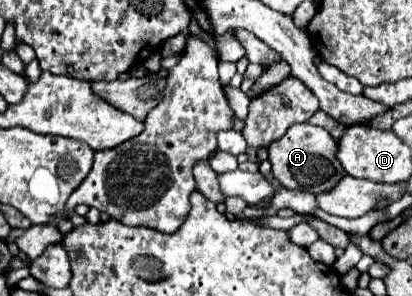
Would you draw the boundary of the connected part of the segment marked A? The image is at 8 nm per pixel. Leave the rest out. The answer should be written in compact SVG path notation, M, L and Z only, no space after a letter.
M291 124L283 138L275 140L269 146L269 160L273 164L275 180L289 190L303 190L311 194L331 190L343 176L343 168L339 168L339 160L335 160L335 140L327 130L311 124Z

